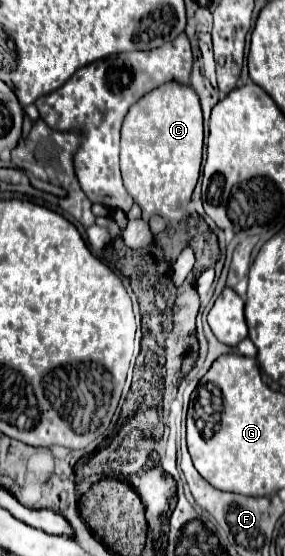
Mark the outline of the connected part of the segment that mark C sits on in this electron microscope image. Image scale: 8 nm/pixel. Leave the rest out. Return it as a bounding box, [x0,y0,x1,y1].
[120,81,204,223]

